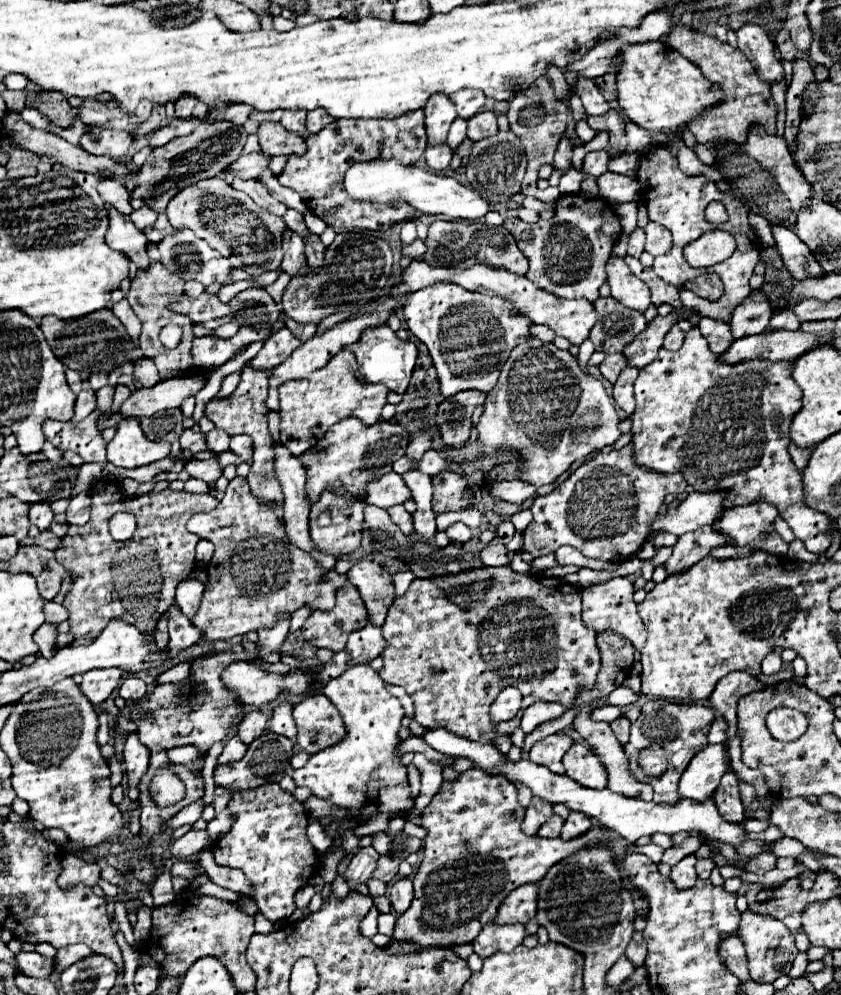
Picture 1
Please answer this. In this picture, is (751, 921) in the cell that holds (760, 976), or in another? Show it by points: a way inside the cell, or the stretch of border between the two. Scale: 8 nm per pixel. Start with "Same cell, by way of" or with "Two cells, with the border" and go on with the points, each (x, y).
Same cell, by way of (762, 949)

